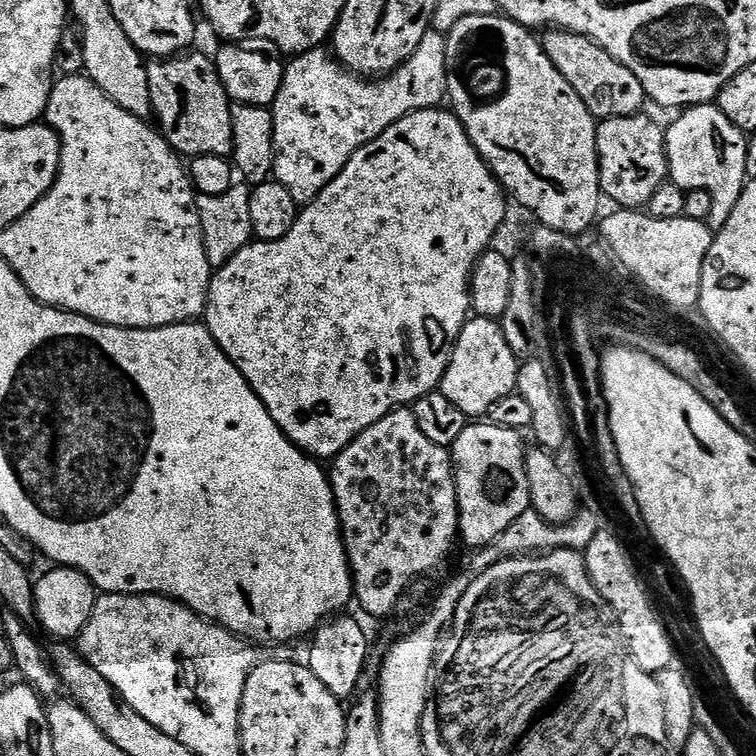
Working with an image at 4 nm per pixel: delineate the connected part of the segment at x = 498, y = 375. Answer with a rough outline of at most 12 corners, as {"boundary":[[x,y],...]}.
{"boundary":[[469,319],[438,390],[484,418],[521,361],[499,323]]}

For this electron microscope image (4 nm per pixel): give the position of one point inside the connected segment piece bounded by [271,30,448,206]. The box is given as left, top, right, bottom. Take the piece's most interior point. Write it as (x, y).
(323, 114)

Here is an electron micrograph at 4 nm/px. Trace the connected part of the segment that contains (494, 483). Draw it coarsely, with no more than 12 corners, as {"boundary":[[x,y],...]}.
{"boundary":[[469,423],[450,449],[459,539],[479,550],[529,511],[526,443]]}

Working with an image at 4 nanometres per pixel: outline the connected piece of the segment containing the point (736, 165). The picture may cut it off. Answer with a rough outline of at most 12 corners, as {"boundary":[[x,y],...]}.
{"boundary":[[715,103],[665,129],[669,179],[710,194],[715,234],[747,183],[749,137]]}

